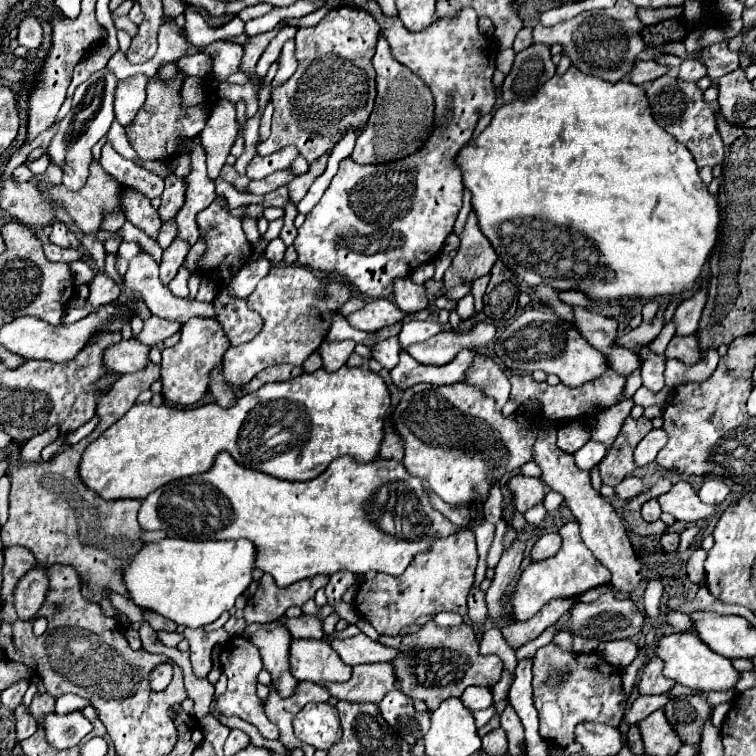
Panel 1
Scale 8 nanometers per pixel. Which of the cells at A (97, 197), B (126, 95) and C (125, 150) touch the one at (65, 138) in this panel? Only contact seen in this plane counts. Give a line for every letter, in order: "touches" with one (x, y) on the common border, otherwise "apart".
A: touches (82, 185)
B: touches (113, 100)
C: touches (108, 129)

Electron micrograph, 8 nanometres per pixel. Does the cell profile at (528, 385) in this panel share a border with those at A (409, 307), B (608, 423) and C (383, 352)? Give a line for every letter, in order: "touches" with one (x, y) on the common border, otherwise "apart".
A: apart
B: touches (606, 408)
C: apart

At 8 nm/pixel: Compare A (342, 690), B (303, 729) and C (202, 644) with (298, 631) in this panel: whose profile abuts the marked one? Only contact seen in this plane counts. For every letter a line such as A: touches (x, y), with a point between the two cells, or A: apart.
A: apart
B: apart
C: apart

